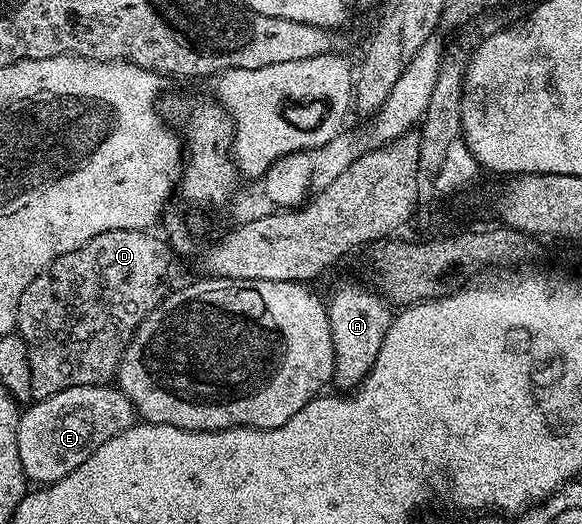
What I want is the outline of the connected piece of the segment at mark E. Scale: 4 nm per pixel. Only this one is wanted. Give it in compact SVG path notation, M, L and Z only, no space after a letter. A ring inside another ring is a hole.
M81 385L39 398L27 406L17 425L17 451L27 480L54 484L70 474L108 440L131 428L136 421L134 405L112 385Z

